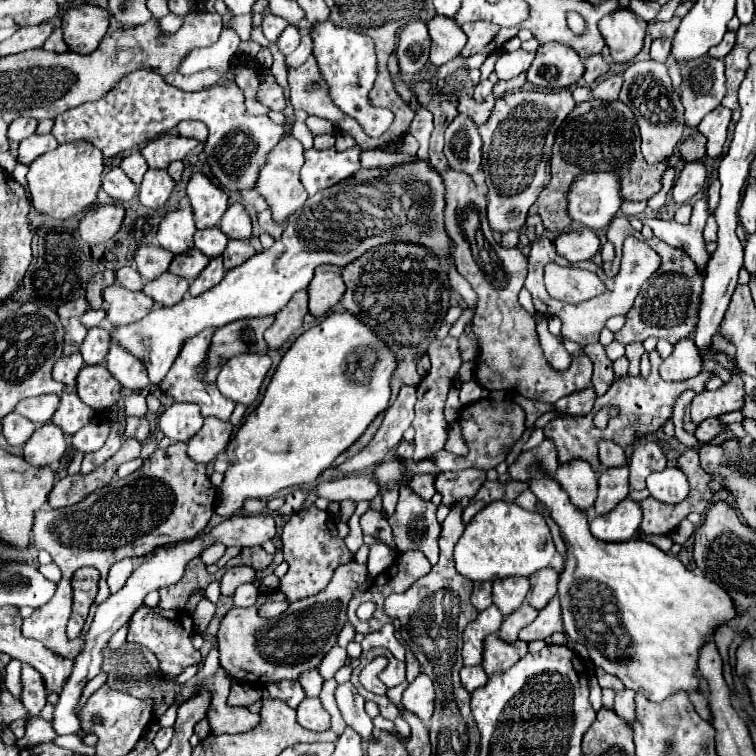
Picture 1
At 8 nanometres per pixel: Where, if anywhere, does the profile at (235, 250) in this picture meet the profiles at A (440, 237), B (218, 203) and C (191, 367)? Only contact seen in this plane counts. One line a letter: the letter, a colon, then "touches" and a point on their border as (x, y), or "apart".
A: touches (243, 262)
B: apart
C: apart

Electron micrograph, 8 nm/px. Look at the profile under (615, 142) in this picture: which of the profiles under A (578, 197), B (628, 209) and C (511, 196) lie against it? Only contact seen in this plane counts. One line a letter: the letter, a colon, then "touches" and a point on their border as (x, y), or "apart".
A: touches (591, 172)
B: touches (635, 200)
C: touches (550, 155)

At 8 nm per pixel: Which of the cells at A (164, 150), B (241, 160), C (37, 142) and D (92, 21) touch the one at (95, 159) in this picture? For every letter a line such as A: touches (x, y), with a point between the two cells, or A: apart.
A: apart
B: touches (89, 143)
C: touches (42, 155)
D: apart

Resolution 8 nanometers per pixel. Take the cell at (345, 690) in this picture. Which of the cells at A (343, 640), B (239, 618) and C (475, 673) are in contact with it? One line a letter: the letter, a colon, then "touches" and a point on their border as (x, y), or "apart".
A: apart
B: apart
C: apart

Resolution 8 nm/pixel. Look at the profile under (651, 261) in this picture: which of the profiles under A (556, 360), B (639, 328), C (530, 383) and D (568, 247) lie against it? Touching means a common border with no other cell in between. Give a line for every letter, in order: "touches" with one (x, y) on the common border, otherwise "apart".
A: touches (542, 314)
B: touches (639, 291)
C: touches (526, 270)
D: touches (561, 255)

